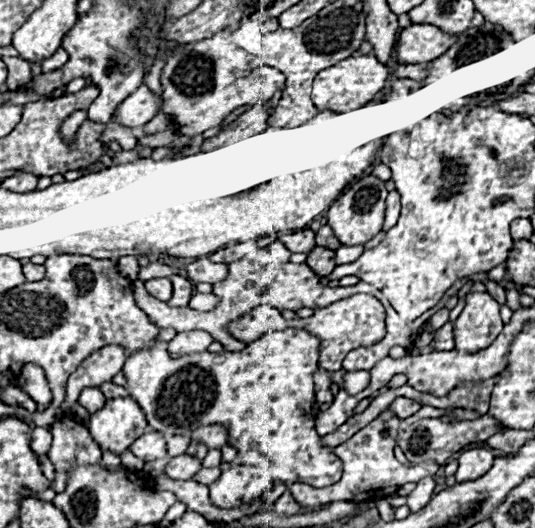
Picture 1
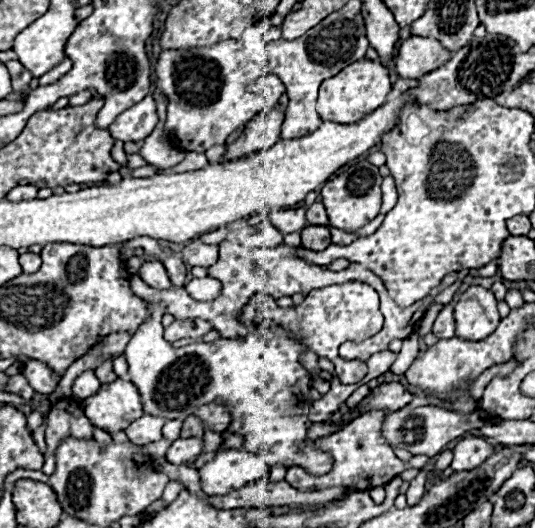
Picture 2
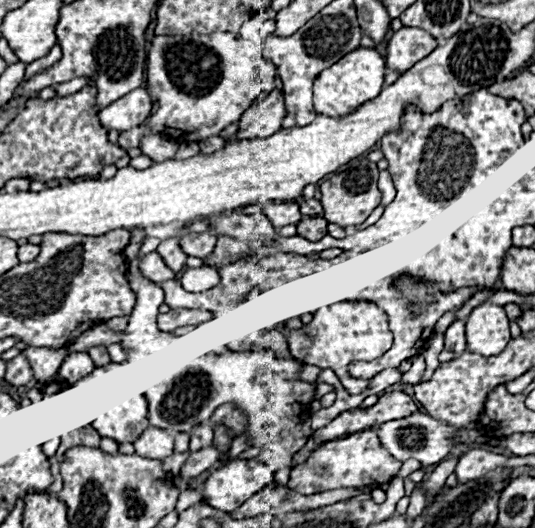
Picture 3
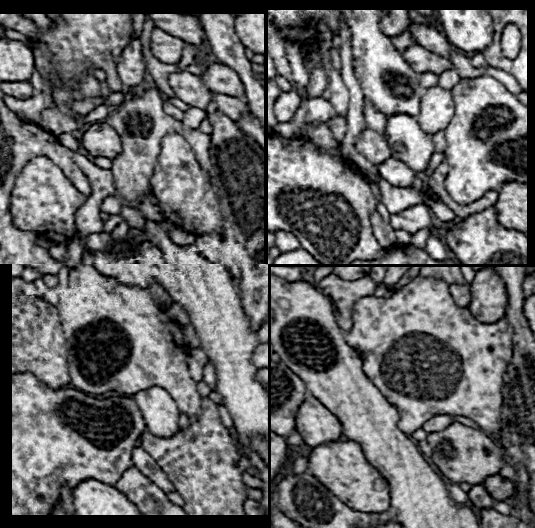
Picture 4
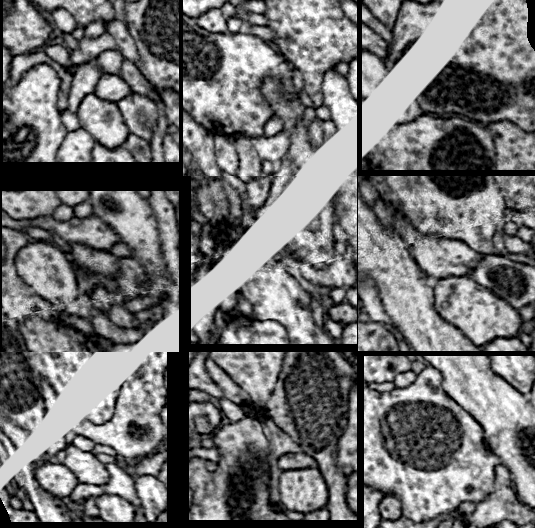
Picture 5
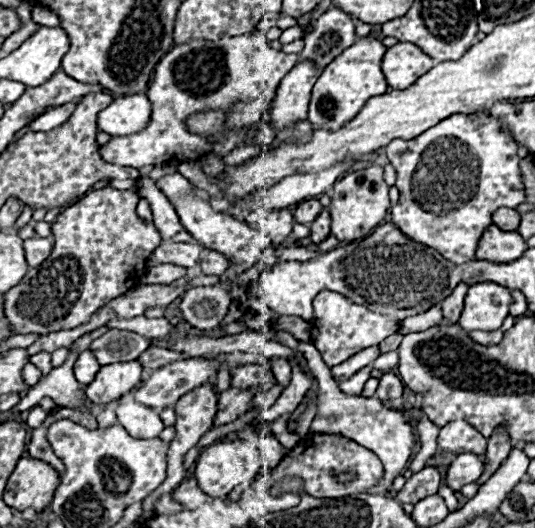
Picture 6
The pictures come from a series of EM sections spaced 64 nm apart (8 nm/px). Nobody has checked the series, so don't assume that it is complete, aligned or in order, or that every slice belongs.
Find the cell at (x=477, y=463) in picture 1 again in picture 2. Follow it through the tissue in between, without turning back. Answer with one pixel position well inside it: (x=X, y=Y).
(x=470, y=454)

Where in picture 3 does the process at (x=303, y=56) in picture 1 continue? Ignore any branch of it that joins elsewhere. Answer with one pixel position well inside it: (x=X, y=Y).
(x=322, y=42)

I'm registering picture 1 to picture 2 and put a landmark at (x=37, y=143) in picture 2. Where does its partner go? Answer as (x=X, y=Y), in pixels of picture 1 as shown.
(x=33, y=133)

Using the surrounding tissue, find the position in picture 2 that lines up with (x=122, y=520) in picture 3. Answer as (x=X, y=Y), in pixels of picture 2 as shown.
(x=112, y=502)

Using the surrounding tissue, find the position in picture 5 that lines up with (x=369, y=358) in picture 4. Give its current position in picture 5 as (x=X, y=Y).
(x=474, y=439)

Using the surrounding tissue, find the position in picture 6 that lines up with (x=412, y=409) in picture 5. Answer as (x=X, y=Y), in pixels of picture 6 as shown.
(x=420, y=177)

